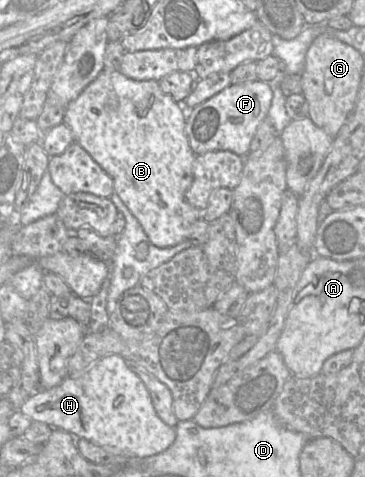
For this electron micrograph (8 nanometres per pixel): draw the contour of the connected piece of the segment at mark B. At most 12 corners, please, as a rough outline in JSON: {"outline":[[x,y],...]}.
{"outline":[[103,70],[75,143],[151,244],[188,239],[196,155],[158,81]]}

